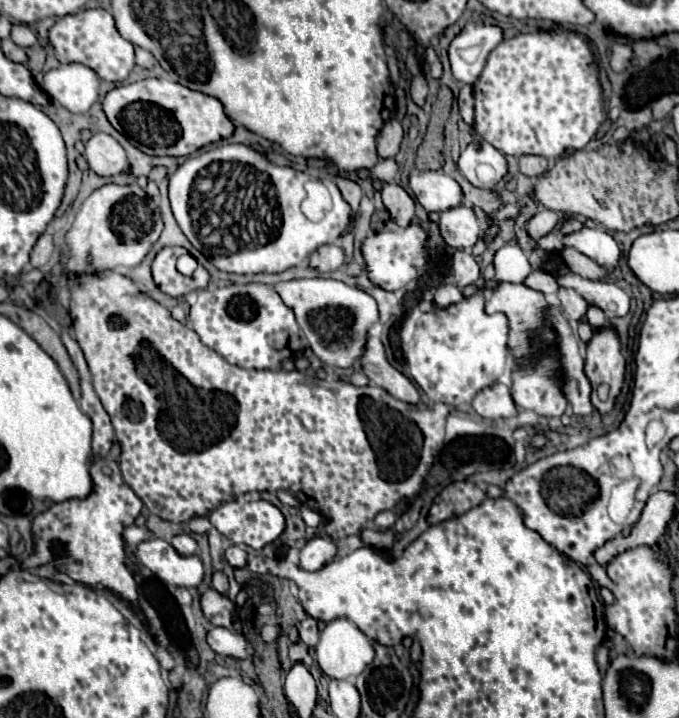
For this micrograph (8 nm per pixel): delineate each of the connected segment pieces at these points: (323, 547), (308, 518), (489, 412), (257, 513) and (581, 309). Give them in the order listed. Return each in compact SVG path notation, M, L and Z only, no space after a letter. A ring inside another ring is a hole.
M324 536L312 538L302 550L298 566L308 572L316 572L336 556L336 544Z
M300 506L300 514L302 514L304 522L306 522L310 527L318 527L322 522L320 514L314 512L314 510L310 510L310 508L306 508L306 506Z
M504 384L488 386L486 390L480 390L476 398L472 400L472 408L484 416L484 418L512 418L518 414L516 404L512 400L510 388Z
M232 500L232 502L226 502L226 504L218 506L208 518L210 518L212 526L222 536L232 540L234 544L246 544L246 546L250 546L254 550L260 550L266 544L274 542L284 530L282 512L274 504L270 504L266 500L252 500L252 502L236 502L236 500Z
M560 288L560 290L558 290L558 298L560 298L562 308L566 310L566 314L568 314L574 322L584 320L586 310L588 310L588 304L586 304L586 300L584 300L578 292L568 290L568 288Z

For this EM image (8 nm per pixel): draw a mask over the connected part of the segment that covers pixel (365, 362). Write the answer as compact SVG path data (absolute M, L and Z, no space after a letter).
M368 336L364 354L360 356L360 364L362 364L362 372L370 378L370 382L384 388L394 398L402 402L410 402L410 404L420 402L416 386L402 372L398 372L396 368L388 364L380 338Z

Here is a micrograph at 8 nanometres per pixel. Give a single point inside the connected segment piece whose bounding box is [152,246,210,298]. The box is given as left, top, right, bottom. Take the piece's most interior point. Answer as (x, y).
(168, 279)

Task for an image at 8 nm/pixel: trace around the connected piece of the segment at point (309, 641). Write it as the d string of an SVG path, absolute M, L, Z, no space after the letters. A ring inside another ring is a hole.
M308 616L300 626L298 626L298 634L300 634L300 640L308 646L308 648L314 648L316 642L318 642L318 626L316 626L316 620L312 616Z

